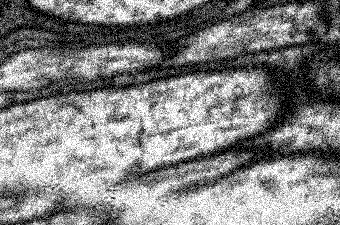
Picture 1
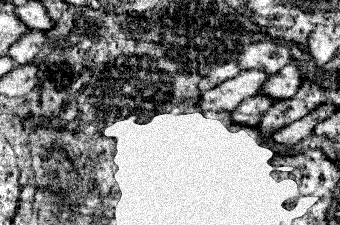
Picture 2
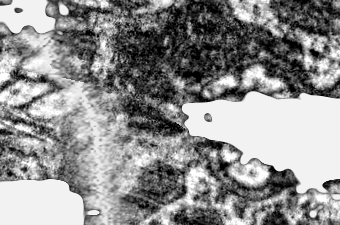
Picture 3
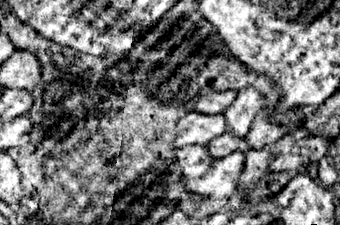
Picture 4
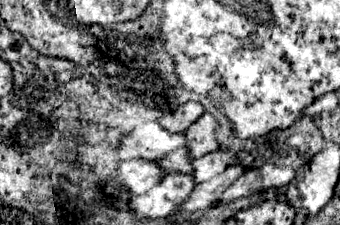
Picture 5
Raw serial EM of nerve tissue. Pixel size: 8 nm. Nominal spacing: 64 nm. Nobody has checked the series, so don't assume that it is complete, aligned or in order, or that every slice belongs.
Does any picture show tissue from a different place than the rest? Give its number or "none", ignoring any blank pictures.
1

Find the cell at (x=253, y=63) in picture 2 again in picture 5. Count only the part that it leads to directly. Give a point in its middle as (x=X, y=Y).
(x=200, y=139)

